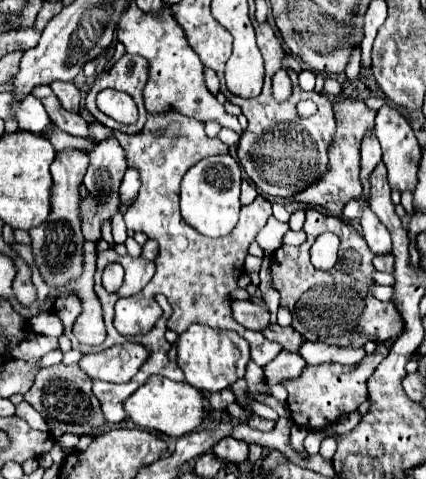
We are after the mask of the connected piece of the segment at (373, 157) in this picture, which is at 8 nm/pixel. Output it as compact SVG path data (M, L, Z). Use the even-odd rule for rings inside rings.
M366 130L366 136L362 138L362 148L360 148L360 154L362 154L362 170L360 170L360 180L362 180L362 186L364 186L364 196L368 196L368 174L370 170L374 170L374 166L380 162L382 158L382 152L380 152L380 142L378 138L374 136L374 130Z

